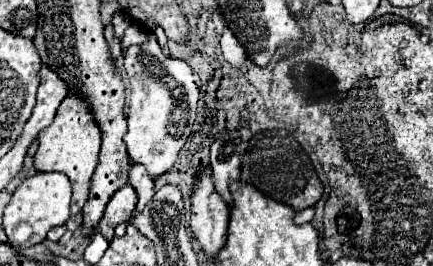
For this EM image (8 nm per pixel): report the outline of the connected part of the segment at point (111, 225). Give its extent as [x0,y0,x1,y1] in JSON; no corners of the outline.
[97,183,137,241]

